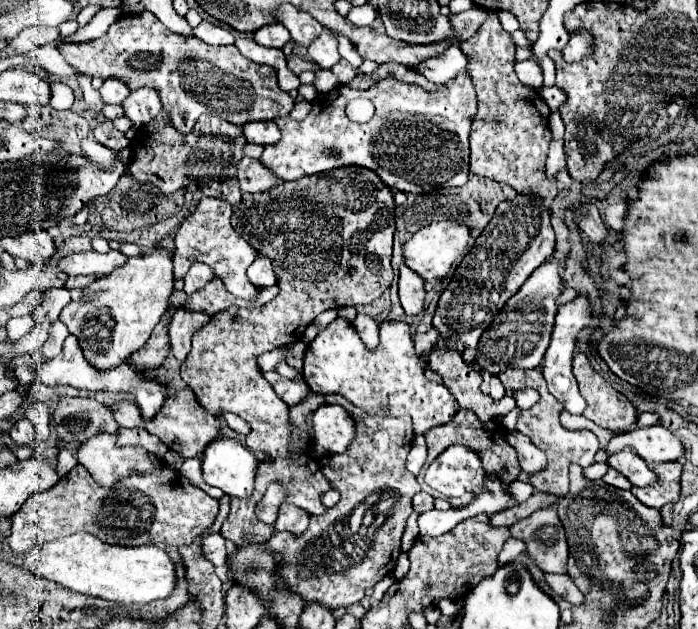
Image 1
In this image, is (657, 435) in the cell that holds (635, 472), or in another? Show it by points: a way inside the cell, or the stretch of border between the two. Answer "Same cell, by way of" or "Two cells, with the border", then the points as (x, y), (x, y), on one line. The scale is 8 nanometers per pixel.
Two cells, with the border (605, 456), (616, 454), (616, 452), (620, 452), (624, 448), (631, 448), (631, 451), (634, 451), (650, 466)

